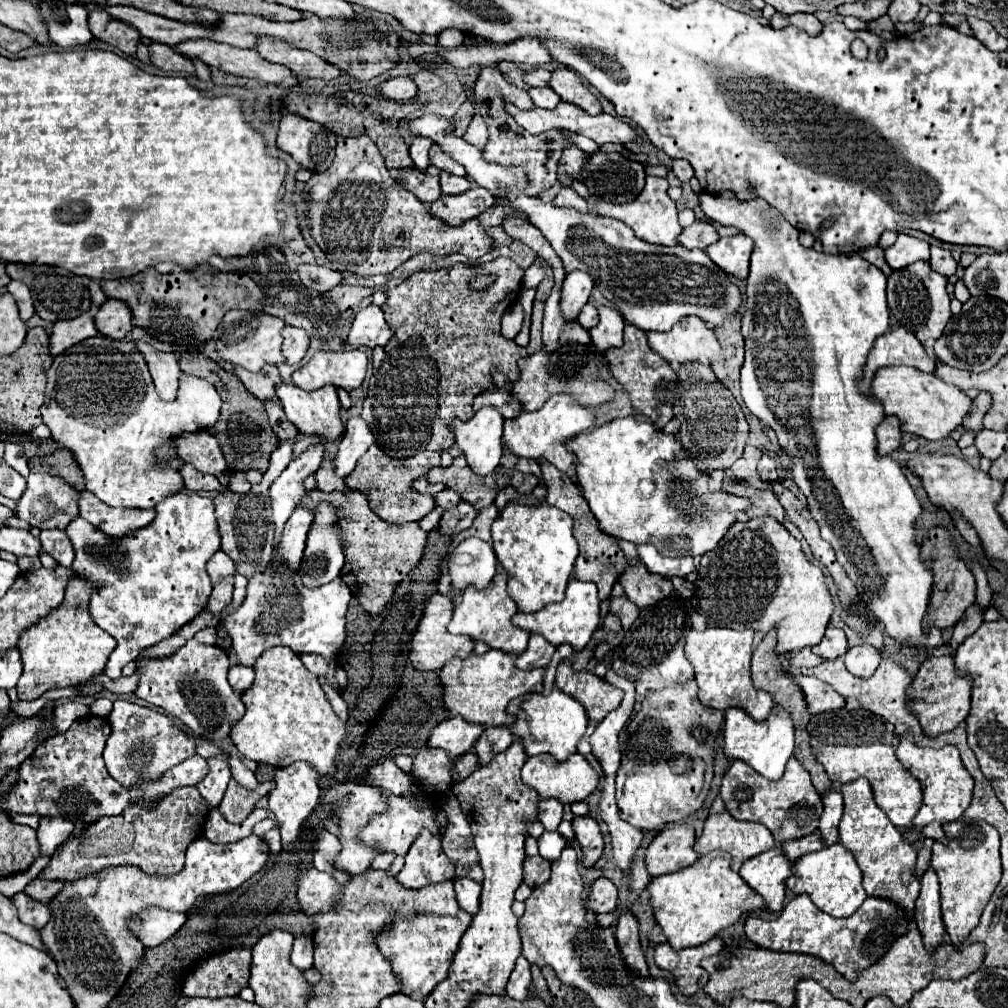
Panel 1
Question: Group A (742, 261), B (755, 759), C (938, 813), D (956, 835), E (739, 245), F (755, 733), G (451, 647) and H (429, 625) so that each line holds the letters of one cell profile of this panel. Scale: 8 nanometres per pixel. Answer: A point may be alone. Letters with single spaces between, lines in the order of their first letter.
A E
B F
C
D
G H

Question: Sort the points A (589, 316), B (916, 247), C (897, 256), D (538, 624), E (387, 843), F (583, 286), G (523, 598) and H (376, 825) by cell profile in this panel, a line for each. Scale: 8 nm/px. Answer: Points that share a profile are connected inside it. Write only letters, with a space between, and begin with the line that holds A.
A
B C
D
E H
F
G

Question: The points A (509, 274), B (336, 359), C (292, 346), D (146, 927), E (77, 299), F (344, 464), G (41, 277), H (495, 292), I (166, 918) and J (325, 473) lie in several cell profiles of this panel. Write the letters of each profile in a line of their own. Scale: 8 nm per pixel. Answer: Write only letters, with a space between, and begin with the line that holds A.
A H
B
C
D I
E G
F
J

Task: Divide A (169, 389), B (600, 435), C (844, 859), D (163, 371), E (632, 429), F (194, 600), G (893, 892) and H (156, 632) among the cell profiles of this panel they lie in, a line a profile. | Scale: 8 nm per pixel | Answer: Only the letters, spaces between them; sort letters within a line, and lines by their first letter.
A D
B E
C
F H
G

